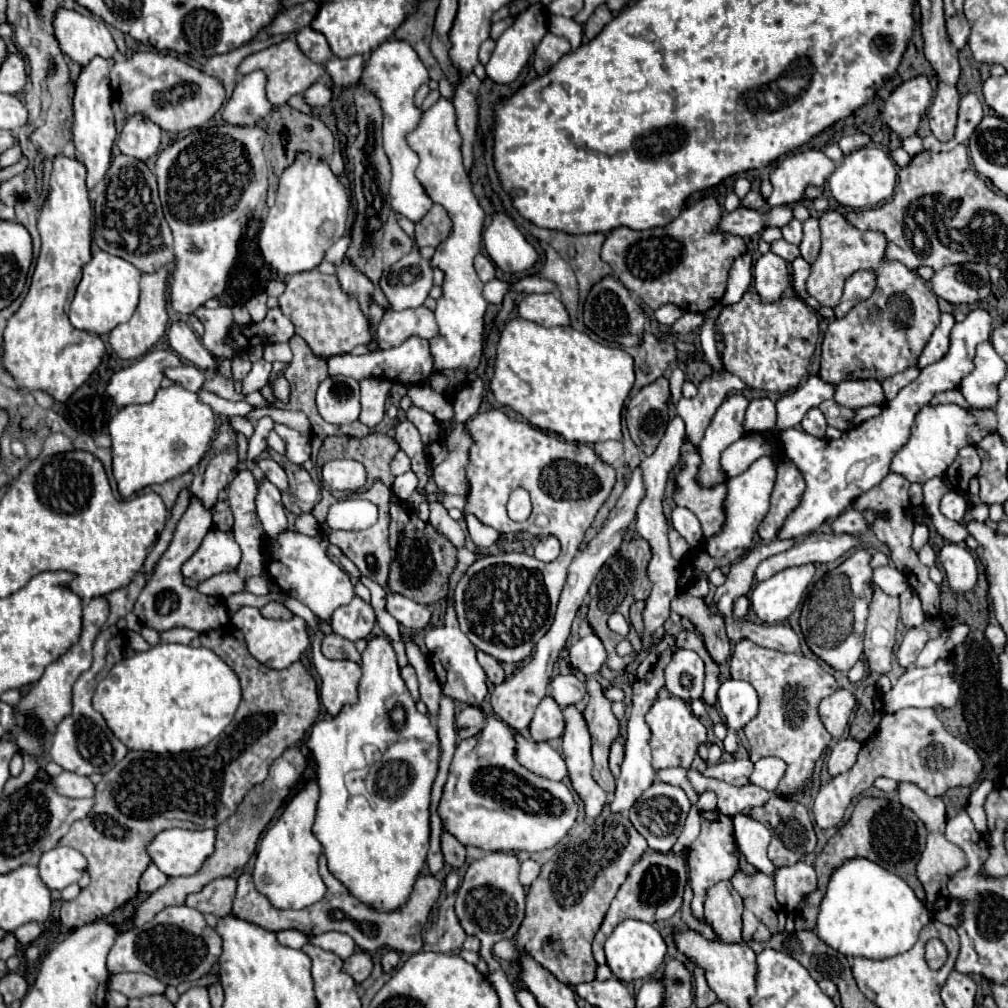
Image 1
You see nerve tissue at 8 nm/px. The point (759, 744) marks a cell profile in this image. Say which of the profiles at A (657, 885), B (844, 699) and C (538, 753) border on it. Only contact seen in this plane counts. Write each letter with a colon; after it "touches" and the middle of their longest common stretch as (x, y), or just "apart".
A: apart
B: touches (820, 717)
C: apart

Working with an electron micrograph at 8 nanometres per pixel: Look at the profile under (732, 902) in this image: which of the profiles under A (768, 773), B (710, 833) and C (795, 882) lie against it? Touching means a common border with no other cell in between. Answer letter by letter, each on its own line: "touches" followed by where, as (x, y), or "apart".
A: apart
B: touches (706, 893)
C: apart

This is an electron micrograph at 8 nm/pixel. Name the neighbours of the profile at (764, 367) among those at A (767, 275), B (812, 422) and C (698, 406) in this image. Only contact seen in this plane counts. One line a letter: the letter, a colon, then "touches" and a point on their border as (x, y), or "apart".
A: touches (763, 302)
B: apart
C: touches (736, 376)

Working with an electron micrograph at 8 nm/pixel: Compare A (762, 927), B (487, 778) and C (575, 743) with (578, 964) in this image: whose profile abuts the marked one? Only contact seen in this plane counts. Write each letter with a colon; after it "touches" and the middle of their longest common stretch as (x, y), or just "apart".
A: apart
B: touches (562, 839)
C: touches (598, 815)

